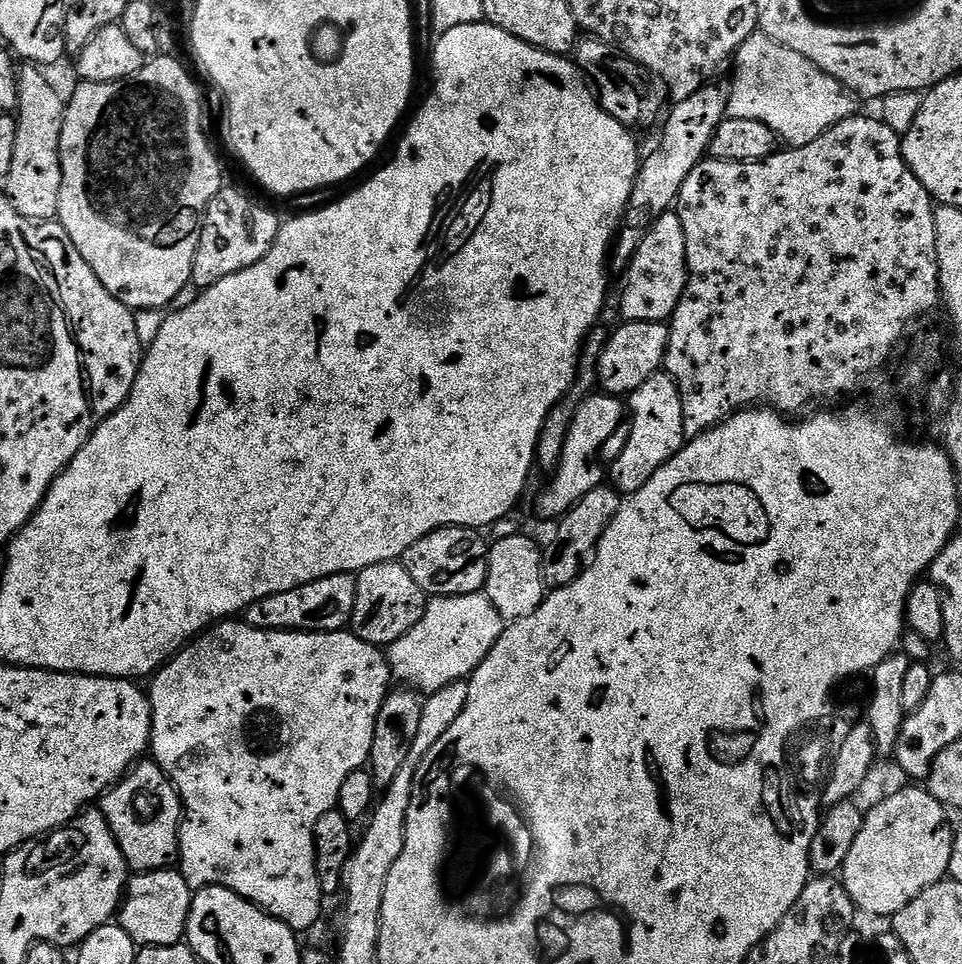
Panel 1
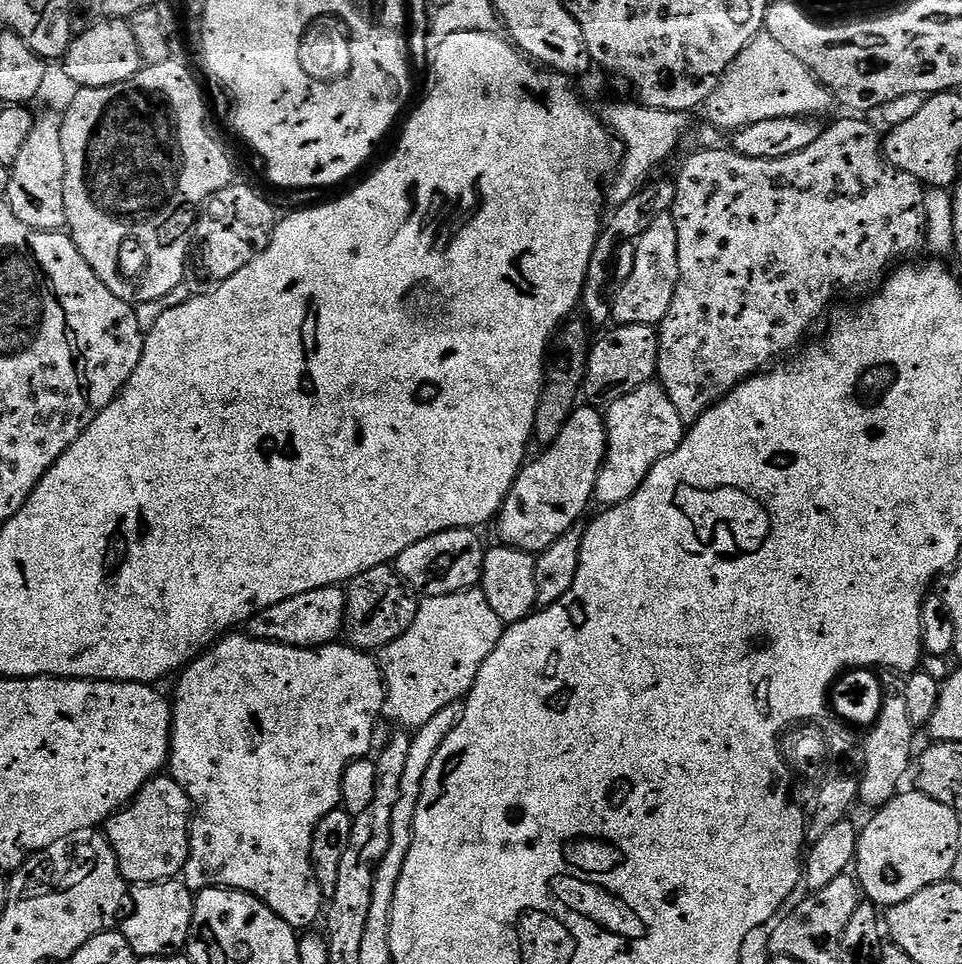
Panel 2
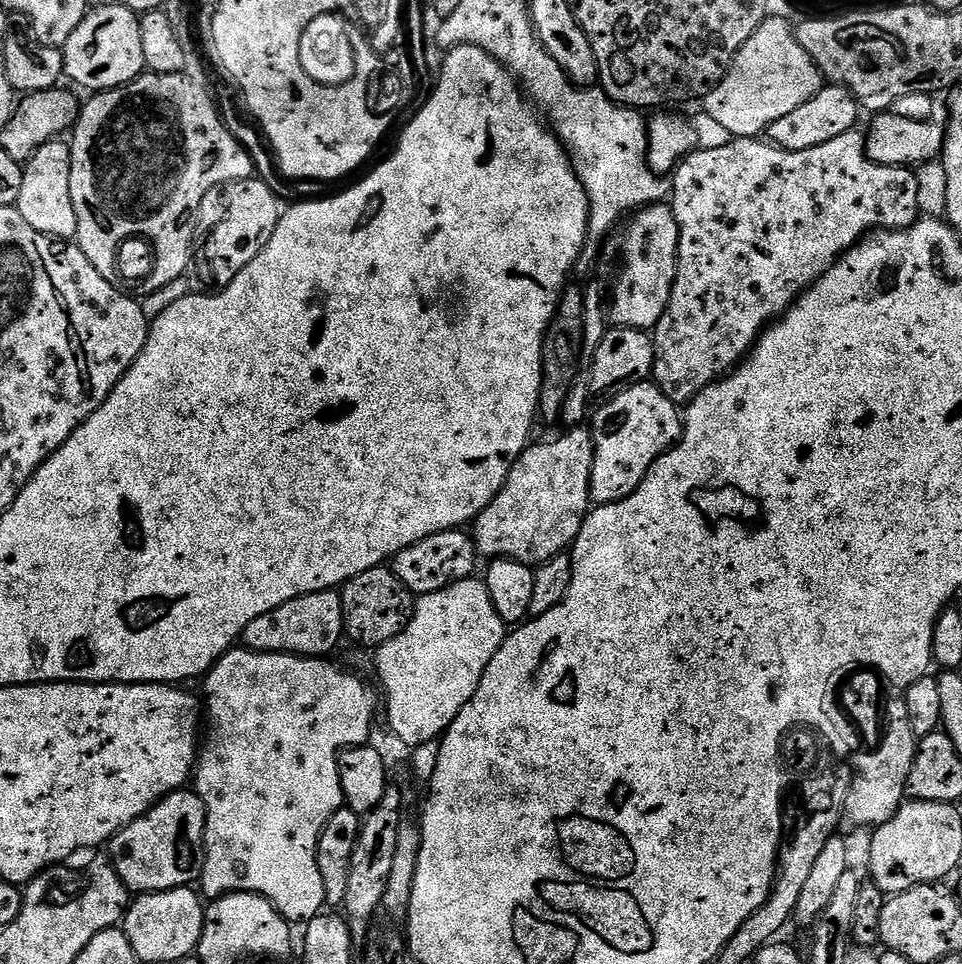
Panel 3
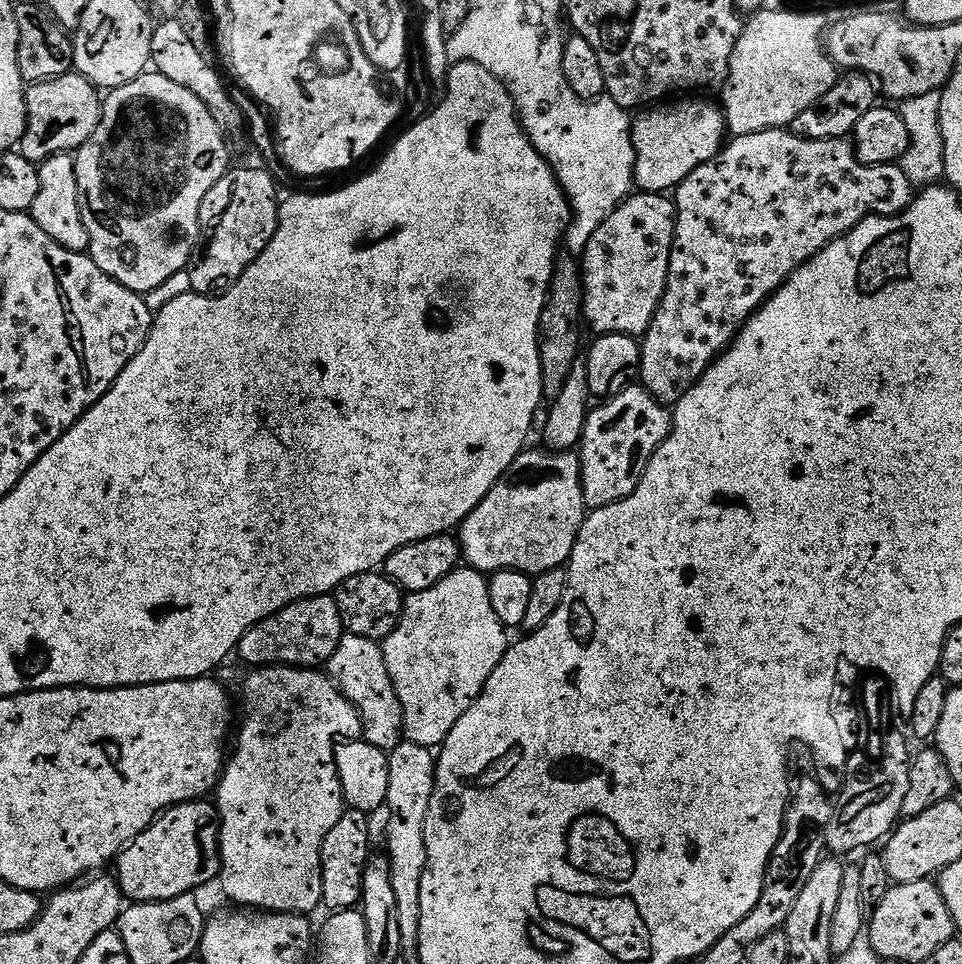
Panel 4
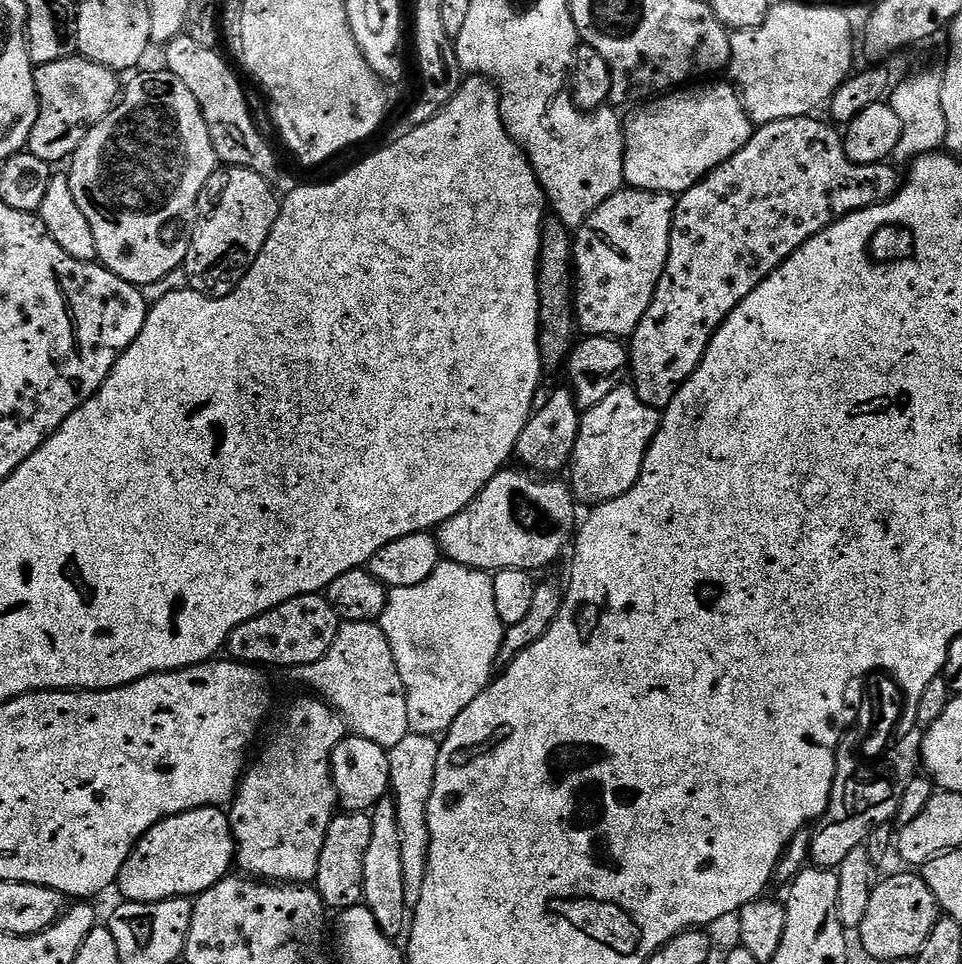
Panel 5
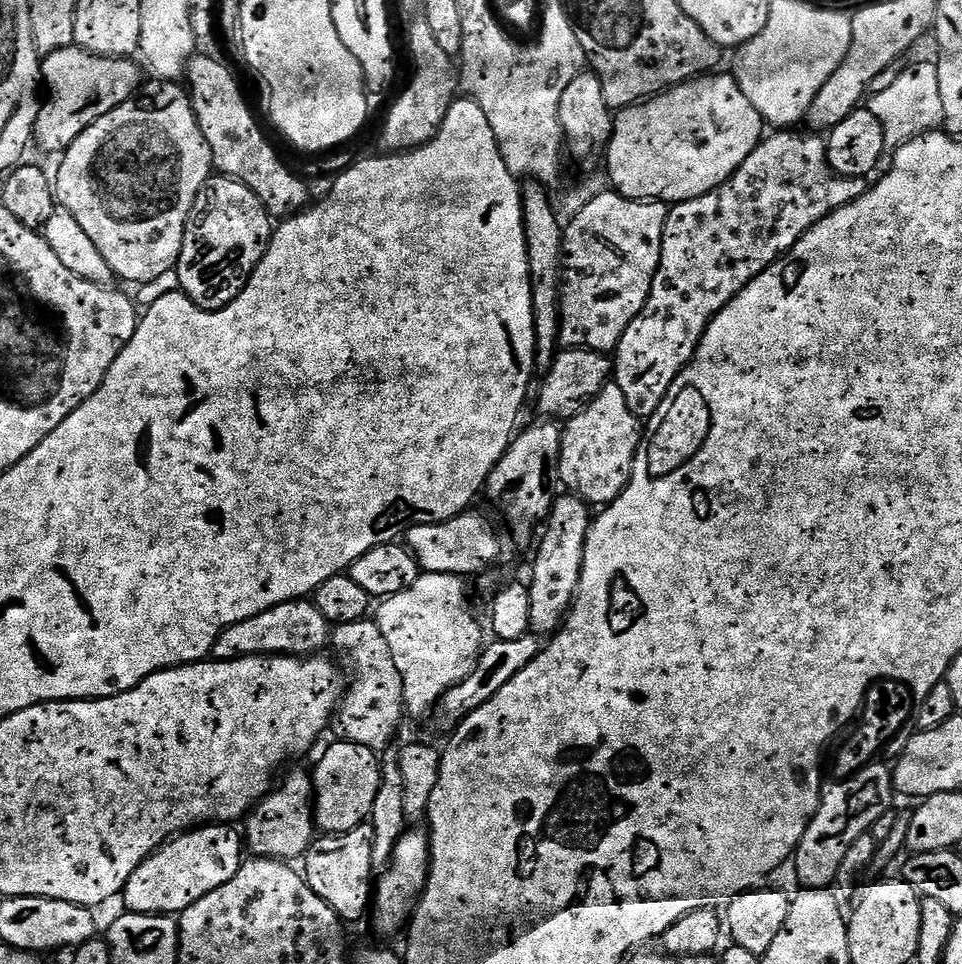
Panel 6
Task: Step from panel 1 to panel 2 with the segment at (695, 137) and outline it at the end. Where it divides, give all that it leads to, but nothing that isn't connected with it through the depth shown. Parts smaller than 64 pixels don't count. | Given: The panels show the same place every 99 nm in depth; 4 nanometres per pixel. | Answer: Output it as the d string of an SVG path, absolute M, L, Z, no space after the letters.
M653 179L636 192L633 198L615 207L615 212L608 224L600 233L599 242L596 243L594 254L591 256L590 266L587 270L587 280L584 283L581 296L582 308L588 312L587 319L595 327L607 327L612 320L611 298L624 284L633 269L636 257L636 246L633 241L624 242L626 236L638 238L645 230L650 228L653 219L665 215L672 207L676 197L676 186L671 180Z

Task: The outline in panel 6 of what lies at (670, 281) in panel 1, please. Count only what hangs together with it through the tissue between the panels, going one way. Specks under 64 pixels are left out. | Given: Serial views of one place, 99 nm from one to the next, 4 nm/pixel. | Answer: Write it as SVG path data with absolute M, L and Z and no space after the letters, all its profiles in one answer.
M601 190L575 209L576 217L564 228L561 345L615 353L626 326L634 322L650 294L662 254L668 210L669 205L659 200L631 200L615 190Z

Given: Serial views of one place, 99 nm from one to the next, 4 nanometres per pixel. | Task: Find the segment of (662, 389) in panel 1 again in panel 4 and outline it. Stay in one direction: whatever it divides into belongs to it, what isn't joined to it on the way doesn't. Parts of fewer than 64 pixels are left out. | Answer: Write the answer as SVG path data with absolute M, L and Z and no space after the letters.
M643 386L623 388L617 396L597 403L588 413L584 437L578 445L585 509L605 508L630 498L669 431L669 409Z

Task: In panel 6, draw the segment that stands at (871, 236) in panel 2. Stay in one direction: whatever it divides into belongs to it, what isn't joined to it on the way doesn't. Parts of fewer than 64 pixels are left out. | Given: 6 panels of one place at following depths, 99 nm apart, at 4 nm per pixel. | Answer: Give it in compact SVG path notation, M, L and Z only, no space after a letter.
M776 130L765 135L764 139L750 154L750 158L746 158L746 162L742 162L742 166L738 166L736 173L726 183L715 188L710 194L702 194L702 198L694 198L669 207L664 237L662 238L662 254L658 262L658 270L654 274L654 282L650 286L650 294L646 298L642 310L634 318L634 322L630 322L630 326L626 326L626 334L622 334L614 353L614 382L618 386L618 390L622 390L622 394L626 398L626 406L630 406L630 414L637 416L641 422L647 422L654 414L654 410L658 410L662 398L666 398L666 390L670 390L676 375L691 362L692 355L696 352L696 347L700 344L702 334L708 329L708 323L712 321L712 317L718 315L750 281L758 278L758 274L762 274L762 270L766 270L784 253L789 252L814 224L822 222L822 218L826 218L844 204L854 202L864 192L868 191L870 184L867 179L855 176L839 176L829 166L828 146L823 135L813 134L811 131L808 131L809 133L796 131L800 130Z

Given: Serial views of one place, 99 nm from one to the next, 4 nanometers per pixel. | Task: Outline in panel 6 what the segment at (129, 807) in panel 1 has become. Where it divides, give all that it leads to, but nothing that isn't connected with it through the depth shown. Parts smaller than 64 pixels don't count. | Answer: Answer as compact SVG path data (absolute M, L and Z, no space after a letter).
M209 824L165 840L164 845L146 857L134 874L130 874L122 893L123 907L130 912L179 914L194 906L198 898L206 898L210 890L226 886L226 882L238 874L242 863L242 840L232 830L228 826Z

